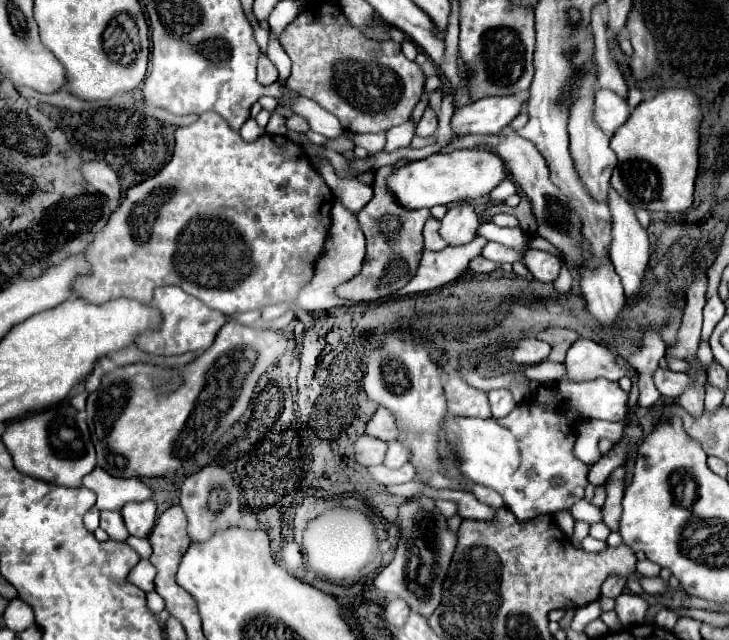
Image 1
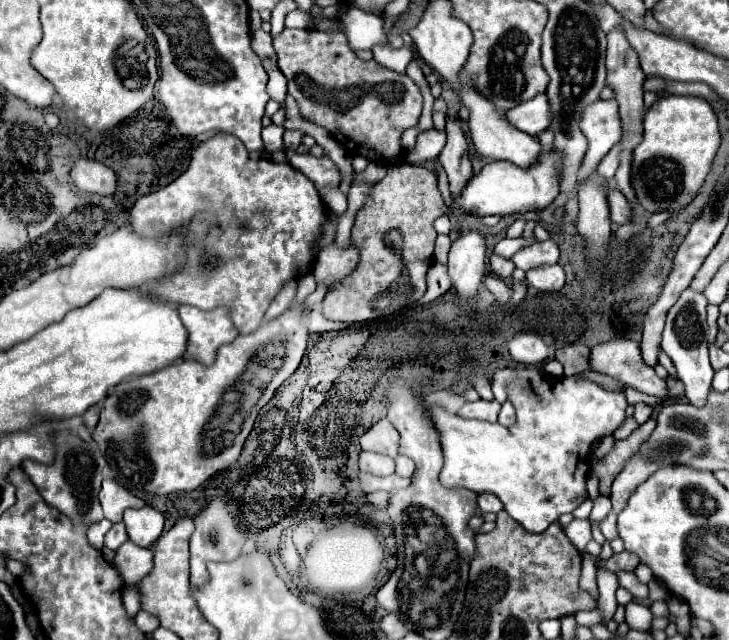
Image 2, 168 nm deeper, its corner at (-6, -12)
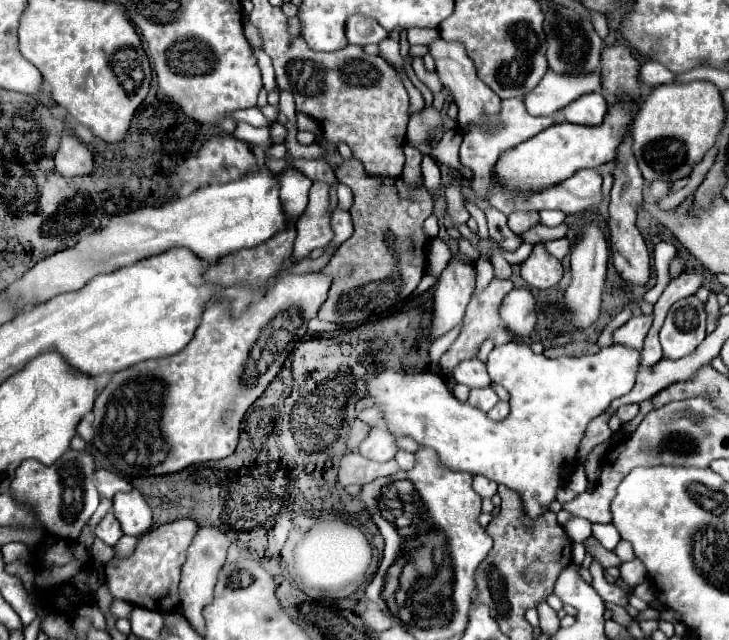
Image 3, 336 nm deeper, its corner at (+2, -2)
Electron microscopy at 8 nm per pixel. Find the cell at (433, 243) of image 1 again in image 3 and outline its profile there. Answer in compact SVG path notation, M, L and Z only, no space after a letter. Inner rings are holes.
M434 238L430 244L430 250L428 250L428 268L426 270L430 270L432 274L438 276L446 268L450 256L452 256L452 252L450 252L448 244L440 238Z

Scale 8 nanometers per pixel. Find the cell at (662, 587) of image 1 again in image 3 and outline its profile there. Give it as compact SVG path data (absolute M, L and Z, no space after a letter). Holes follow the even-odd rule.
M592 542L590 552L592 552L592 556L594 556L594 558L604 566L604 568L610 568L610 566L620 568L620 566L622 566L620 558L618 558L614 552L608 552L606 548L602 548L602 544L600 544L600 542Z

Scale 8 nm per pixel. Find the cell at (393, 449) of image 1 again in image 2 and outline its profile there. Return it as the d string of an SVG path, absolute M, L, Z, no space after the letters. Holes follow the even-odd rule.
M406 456L396 458L396 474L410 478L414 474L414 470L416 470L416 466L414 466L414 462L410 458L406 458Z

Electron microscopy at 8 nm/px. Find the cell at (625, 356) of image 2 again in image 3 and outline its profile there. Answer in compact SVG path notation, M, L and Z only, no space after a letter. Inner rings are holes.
M642 314L638 318L630 318L624 326L620 326L612 332L612 344L630 346L632 350L642 350L650 324L652 324L652 316Z

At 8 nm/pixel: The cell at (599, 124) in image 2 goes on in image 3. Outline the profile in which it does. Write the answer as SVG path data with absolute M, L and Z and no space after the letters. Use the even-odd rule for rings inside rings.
M600 92L584 94L564 108L566 120L582 126L598 126L598 122L604 120L606 112L608 112L608 104Z

